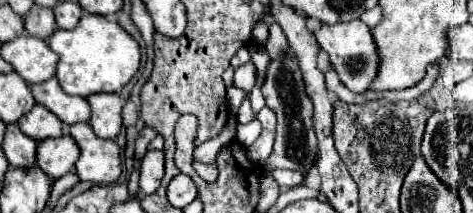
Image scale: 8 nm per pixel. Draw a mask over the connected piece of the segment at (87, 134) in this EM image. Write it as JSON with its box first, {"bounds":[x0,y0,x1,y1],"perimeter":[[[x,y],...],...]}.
{"bounds":[69,123,121,185],"perimeter":[[[75,123],[69,127],[71,137],[81,149],[81,157],[75,163],[75,171],[81,181],[97,185],[111,185],[121,175],[119,145],[111,139],[99,139],[89,123]]]}

